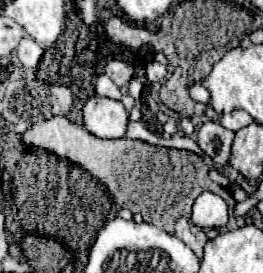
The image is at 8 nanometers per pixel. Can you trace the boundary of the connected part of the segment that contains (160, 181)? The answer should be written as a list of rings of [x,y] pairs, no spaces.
[[[52,117],[44,123],[32,125],[22,135],[22,143],[46,149],[62,159],[68,159],[70,163],[80,165],[92,177],[100,179],[106,185],[118,207],[130,209],[132,214],[140,214],[146,223],[156,225],[166,233],[174,233],[174,223],[178,217],[190,220],[193,203],[204,191],[212,191],[224,197],[224,201],[228,204],[229,221],[222,227],[223,232],[238,229],[233,215],[236,201],[232,193],[208,177],[209,166],[206,161],[192,152],[156,147],[126,137],[98,139],[84,127],[70,123],[66,117]]]

